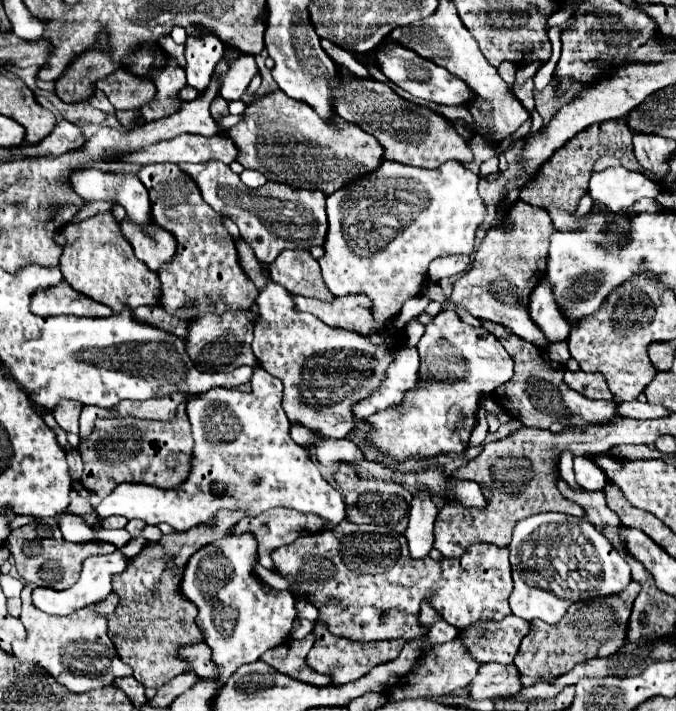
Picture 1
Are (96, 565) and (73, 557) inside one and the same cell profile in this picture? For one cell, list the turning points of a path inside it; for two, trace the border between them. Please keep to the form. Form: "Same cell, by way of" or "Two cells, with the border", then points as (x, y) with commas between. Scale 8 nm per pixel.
Two cells, with the border (48, 588), (54, 588), (58, 591), (71, 588), (80, 578), (82, 565), (87, 558), (107, 555), (113, 553), (116, 549)

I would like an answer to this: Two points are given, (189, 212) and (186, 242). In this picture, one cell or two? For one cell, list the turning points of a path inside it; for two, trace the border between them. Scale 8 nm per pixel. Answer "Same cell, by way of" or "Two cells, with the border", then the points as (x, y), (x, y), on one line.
Same cell, by way of (185, 227)

